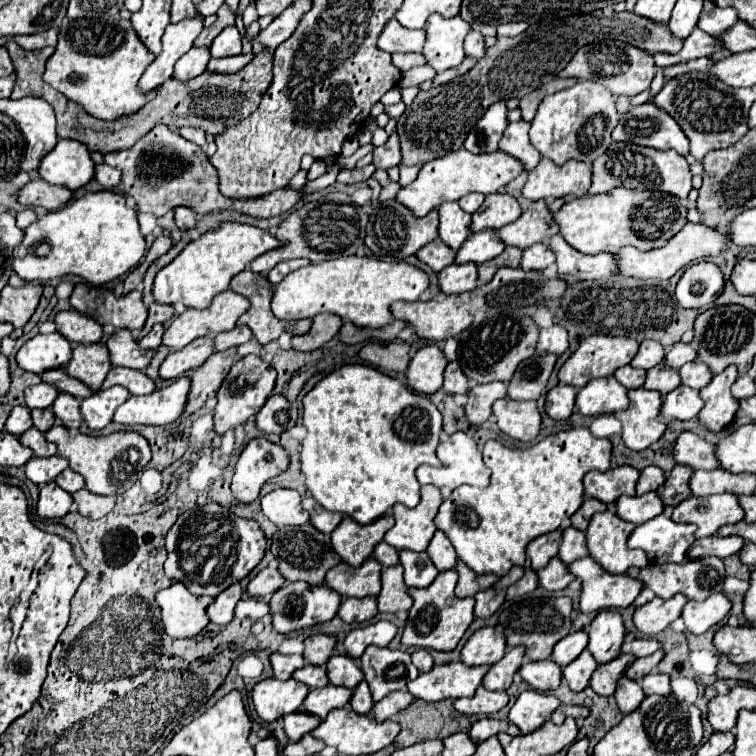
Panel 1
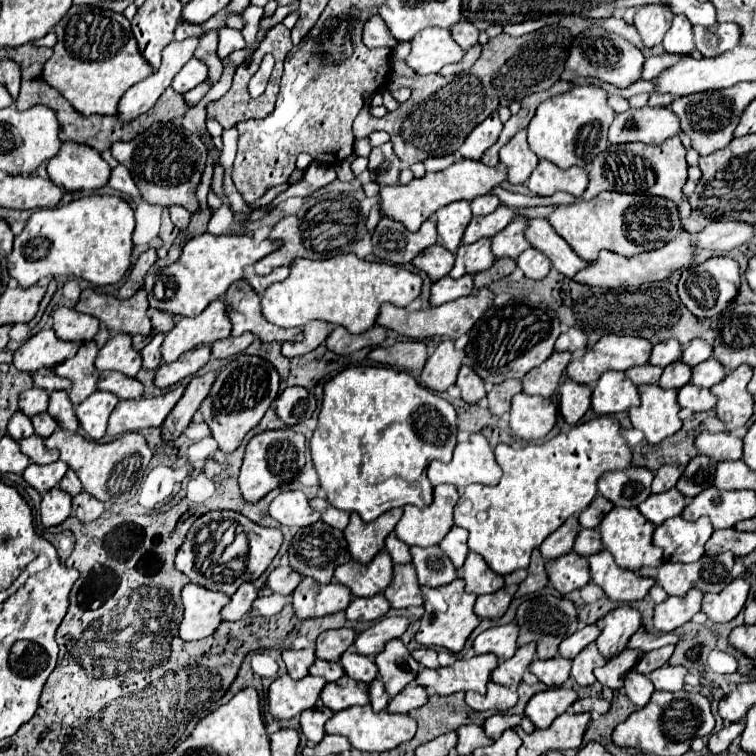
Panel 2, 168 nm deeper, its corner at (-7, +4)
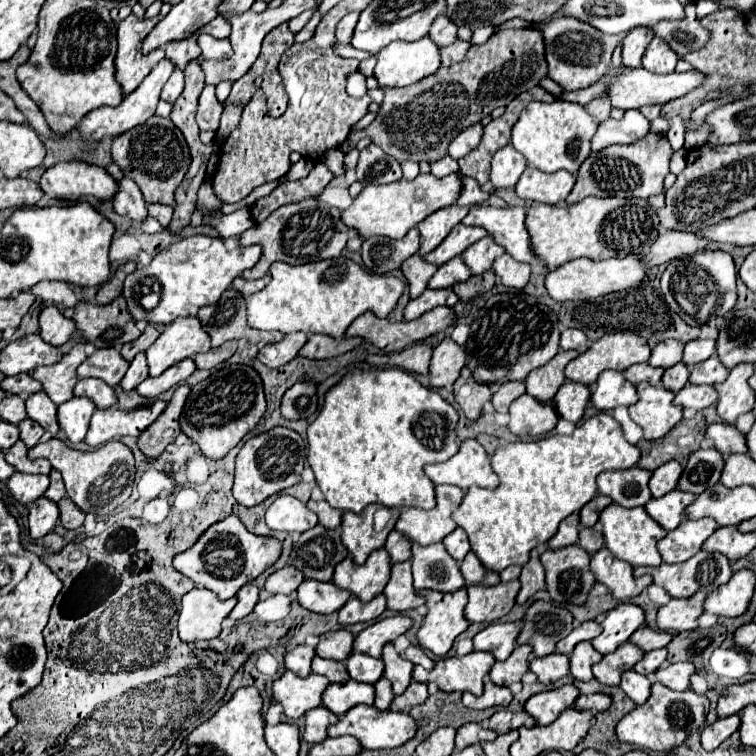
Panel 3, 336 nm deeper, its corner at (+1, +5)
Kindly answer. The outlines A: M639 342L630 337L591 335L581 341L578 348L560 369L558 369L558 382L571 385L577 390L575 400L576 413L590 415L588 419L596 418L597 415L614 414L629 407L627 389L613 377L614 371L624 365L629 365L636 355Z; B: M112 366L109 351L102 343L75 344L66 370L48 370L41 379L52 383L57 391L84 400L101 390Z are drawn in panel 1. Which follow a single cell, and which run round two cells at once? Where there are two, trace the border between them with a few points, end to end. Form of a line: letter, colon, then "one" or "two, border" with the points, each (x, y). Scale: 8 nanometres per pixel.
A: two, border (612, 375), (592, 378), (577, 390)
B: two, border (65, 370), (66, 373), (79, 378), (95, 391)

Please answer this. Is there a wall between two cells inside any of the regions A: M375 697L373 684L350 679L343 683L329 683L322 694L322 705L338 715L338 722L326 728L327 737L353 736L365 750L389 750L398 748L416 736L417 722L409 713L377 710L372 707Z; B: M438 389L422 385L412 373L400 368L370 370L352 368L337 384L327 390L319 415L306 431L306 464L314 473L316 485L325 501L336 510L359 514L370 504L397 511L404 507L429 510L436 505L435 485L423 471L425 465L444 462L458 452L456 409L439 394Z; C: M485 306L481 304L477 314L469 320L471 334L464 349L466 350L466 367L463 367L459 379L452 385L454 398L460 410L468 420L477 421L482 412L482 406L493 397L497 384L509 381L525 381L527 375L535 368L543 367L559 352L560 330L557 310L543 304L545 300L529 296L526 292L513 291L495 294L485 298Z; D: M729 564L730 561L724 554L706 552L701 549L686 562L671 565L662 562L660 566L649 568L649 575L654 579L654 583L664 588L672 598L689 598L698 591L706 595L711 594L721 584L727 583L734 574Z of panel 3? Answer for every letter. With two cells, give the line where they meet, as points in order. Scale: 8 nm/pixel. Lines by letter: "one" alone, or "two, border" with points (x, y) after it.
A: two, border (371, 705), (357, 703), (338, 715)
B: one
C: two, border (466, 367), (470, 369), (471, 374), (476, 380), (493, 386)
D: one

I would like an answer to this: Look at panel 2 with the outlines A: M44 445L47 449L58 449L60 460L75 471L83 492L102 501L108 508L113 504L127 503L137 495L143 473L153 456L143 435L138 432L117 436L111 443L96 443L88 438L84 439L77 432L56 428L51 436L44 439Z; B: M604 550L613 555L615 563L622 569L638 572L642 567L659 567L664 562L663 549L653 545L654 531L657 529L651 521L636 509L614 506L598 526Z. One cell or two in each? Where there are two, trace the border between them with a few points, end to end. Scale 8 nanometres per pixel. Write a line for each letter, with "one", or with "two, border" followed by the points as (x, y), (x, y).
A: one
B: one

